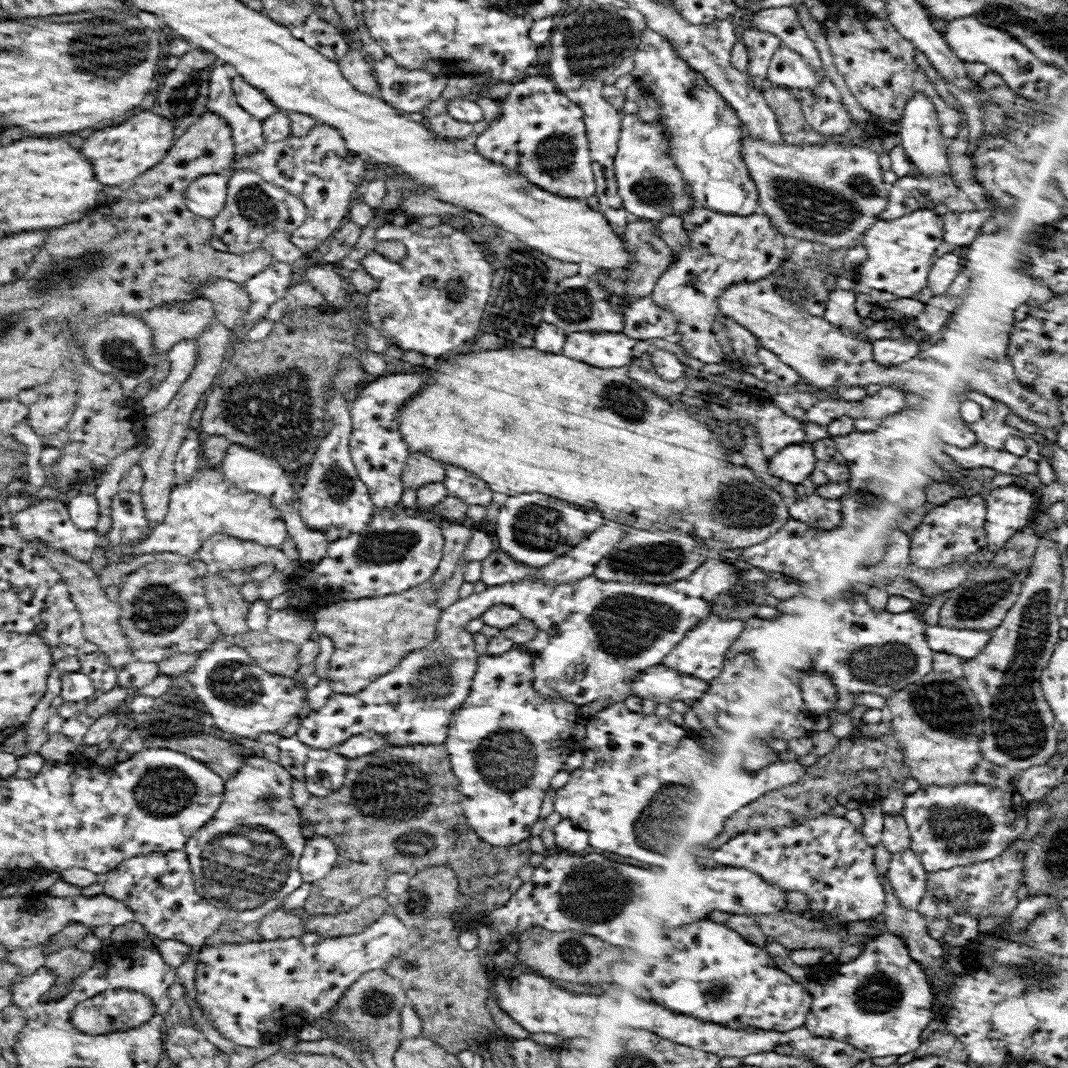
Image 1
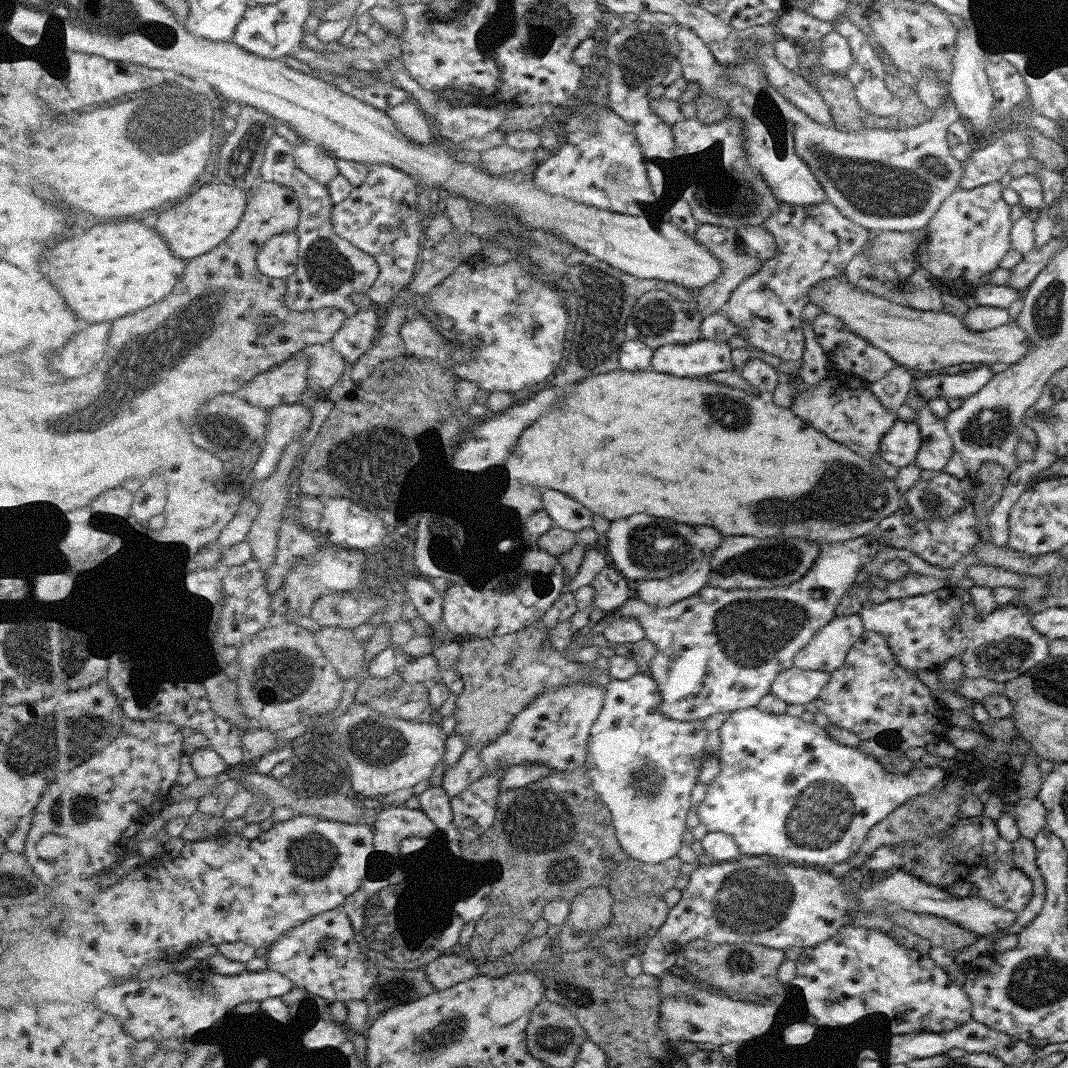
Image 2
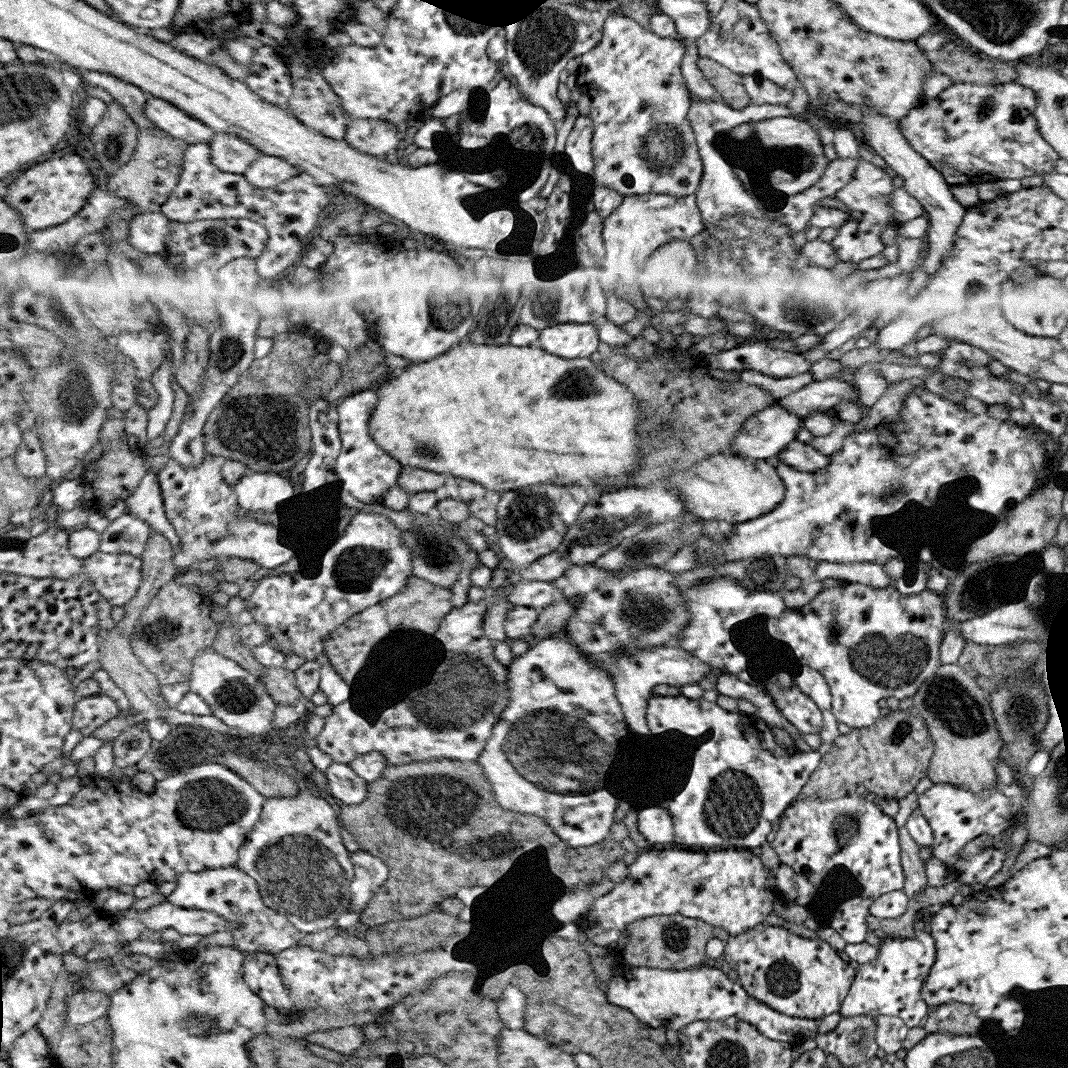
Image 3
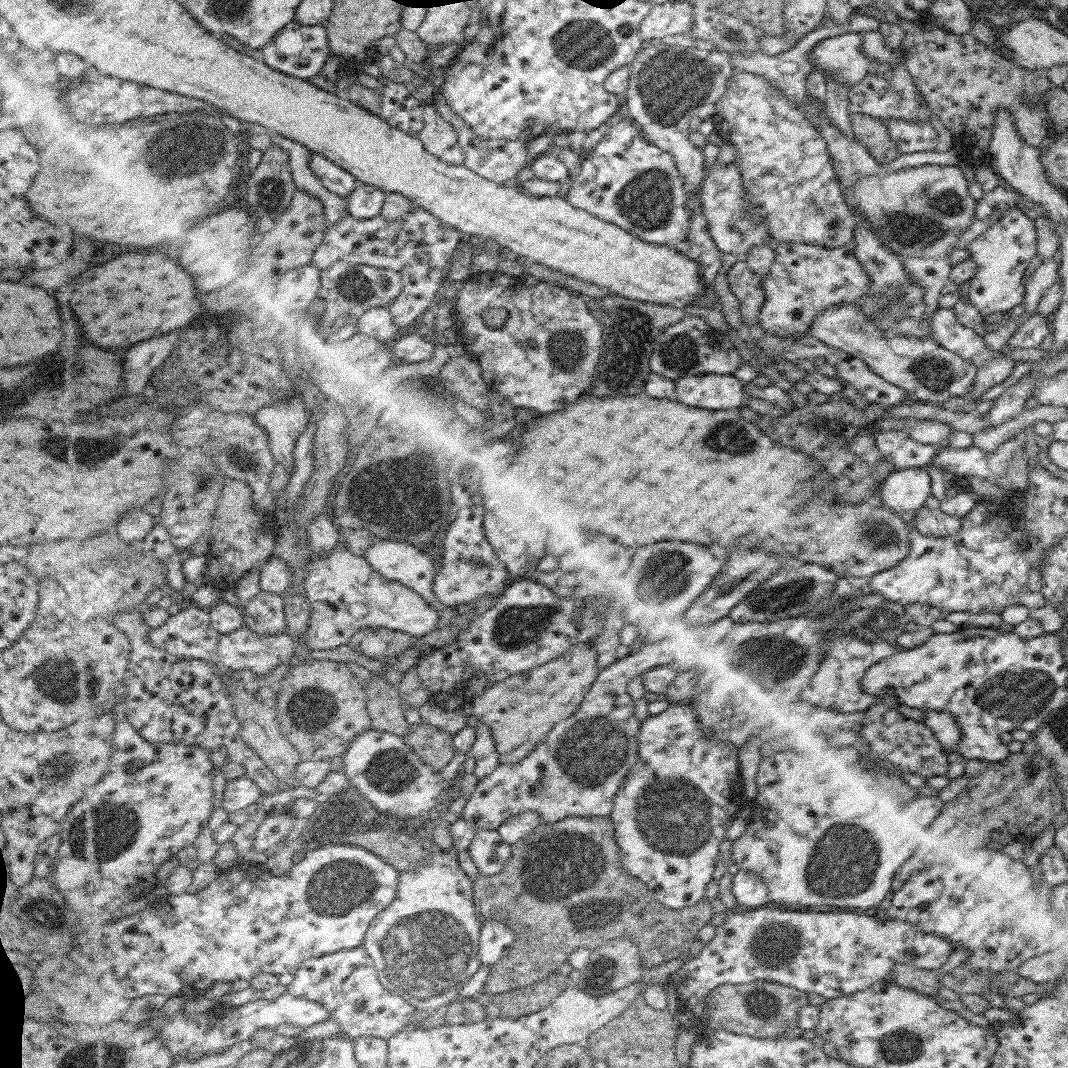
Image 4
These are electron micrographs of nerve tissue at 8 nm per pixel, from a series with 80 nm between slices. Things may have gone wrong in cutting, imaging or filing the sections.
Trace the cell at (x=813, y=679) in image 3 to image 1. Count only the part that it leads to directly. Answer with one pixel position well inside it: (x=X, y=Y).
(x=818, y=690)

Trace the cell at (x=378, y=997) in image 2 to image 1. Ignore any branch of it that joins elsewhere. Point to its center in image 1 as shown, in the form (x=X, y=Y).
(x=233, y=932)

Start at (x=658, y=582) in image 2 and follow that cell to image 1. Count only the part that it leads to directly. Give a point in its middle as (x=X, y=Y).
(x=580, y=563)

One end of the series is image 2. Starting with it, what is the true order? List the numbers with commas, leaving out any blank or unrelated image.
2, 1, 4, 3

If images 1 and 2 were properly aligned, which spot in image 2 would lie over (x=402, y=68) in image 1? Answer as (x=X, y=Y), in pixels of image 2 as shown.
(x=455, y=107)

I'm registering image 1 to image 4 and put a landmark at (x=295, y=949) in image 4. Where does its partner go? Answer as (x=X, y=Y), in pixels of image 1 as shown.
(x=117, y=847)

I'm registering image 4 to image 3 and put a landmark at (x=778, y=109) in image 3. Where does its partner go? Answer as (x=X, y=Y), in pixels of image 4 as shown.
(x=925, y=156)

